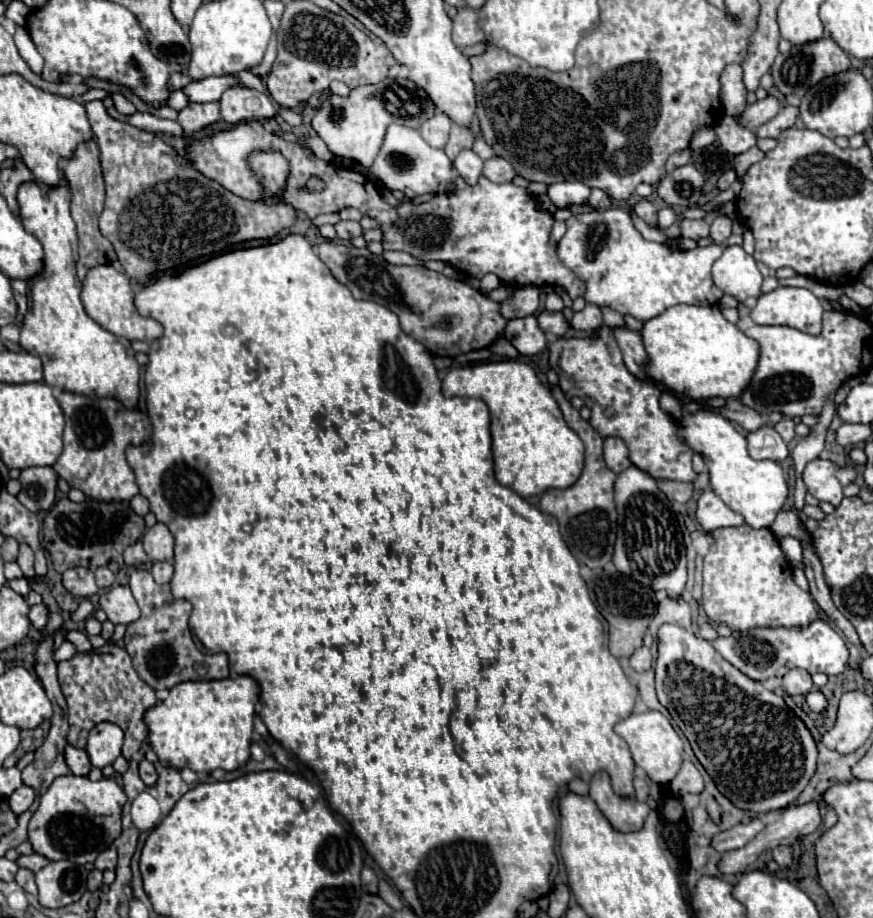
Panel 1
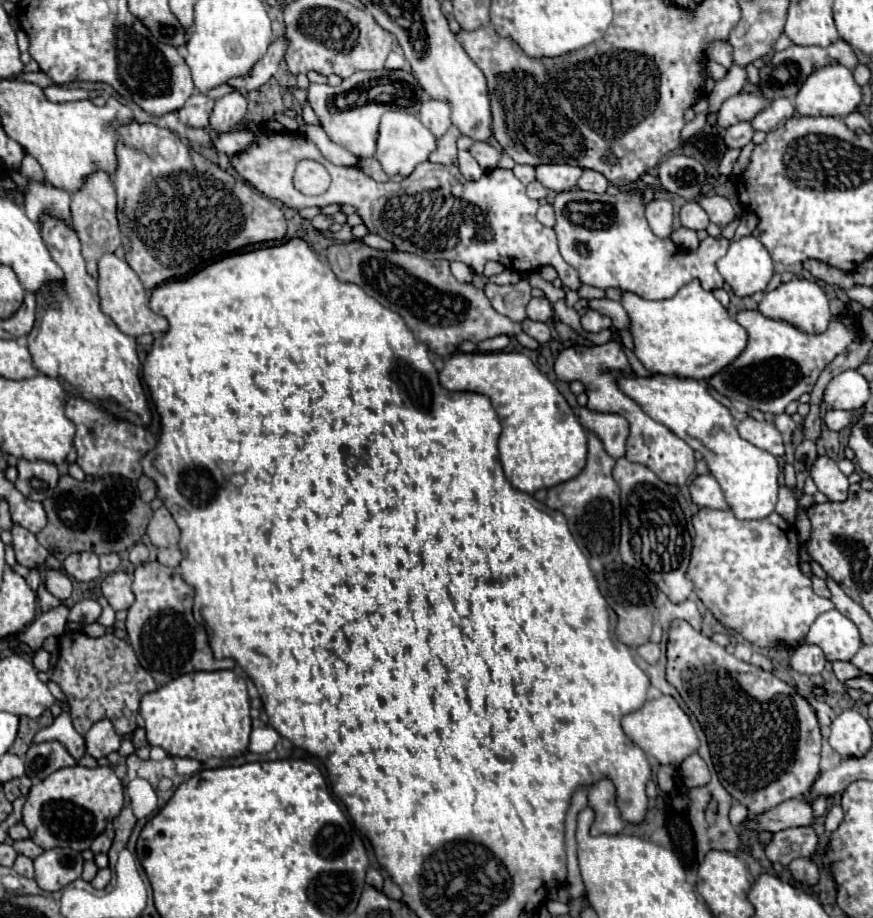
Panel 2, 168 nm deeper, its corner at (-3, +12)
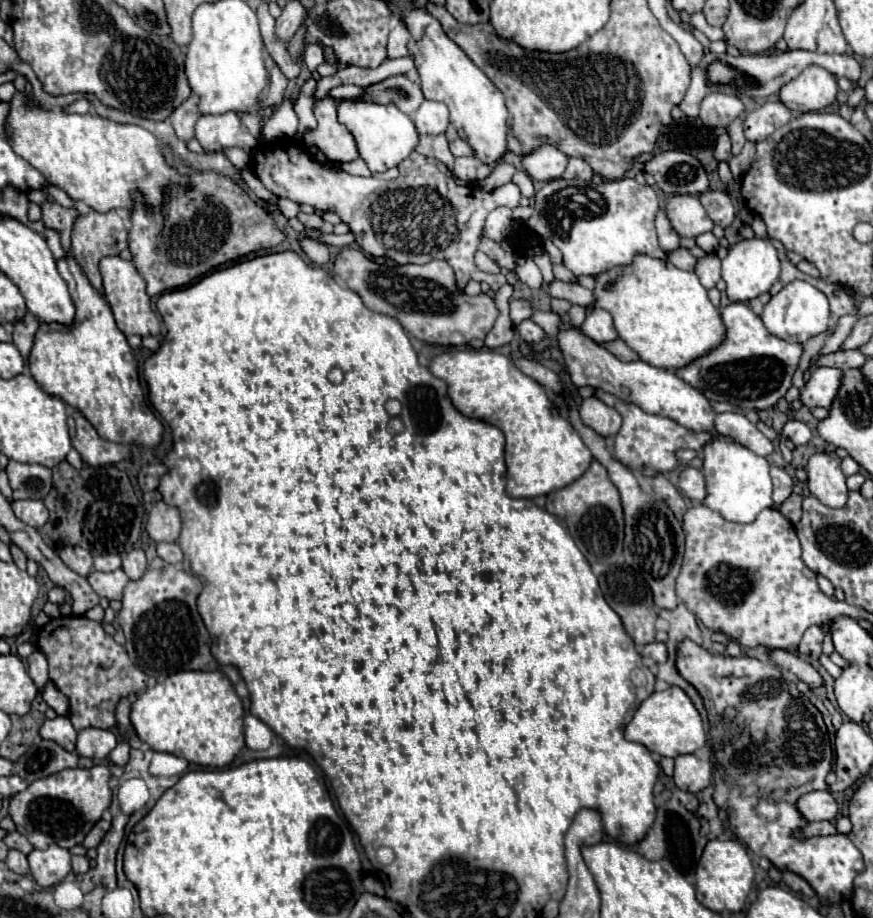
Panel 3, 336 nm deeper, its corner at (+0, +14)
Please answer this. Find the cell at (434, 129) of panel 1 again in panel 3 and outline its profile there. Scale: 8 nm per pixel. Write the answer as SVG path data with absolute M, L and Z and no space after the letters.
M423 100L415 114L419 134L443 134L449 126L449 110L443 102Z

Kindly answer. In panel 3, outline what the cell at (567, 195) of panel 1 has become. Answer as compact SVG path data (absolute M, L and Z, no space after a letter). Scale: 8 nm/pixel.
M537 148L529 156L523 156L525 172L537 182L551 182L563 176L569 158L557 148Z

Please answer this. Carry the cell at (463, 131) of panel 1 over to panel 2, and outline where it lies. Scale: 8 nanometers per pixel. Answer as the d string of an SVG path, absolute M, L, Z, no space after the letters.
M452 126L442 138L438 138L436 150L430 154L430 162L440 162L440 164L456 164L456 138L460 132Z

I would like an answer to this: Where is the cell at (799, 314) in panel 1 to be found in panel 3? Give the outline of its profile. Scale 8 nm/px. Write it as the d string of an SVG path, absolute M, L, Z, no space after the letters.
M795 280L783 286L781 292L771 296L771 300L763 306L761 312L763 324L773 332L775 336L781 336L785 340L797 340L797 342L807 342L809 338L821 334L829 326L829 302L827 296L811 286L809 282Z

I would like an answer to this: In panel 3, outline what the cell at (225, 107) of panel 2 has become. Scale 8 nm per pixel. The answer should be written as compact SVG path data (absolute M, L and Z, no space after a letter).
M237 112L201 116L195 126L195 136L201 142L201 146L209 152L239 146L247 154L253 154L253 150L257 148L257 140L241 126Z

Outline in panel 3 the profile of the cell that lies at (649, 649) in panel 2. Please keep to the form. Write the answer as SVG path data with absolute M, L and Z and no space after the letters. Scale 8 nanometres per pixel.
M651 642L651 644L643 646L641 656L653 658L655 662L665 662L665 660L667 660L667 648L665 648L665 644L661 644L661 642Z

